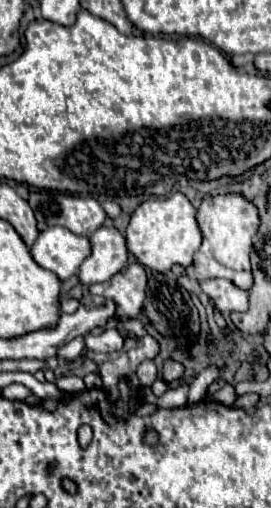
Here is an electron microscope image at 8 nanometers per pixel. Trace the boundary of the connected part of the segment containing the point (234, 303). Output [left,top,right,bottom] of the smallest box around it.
[200,279,248,313]

